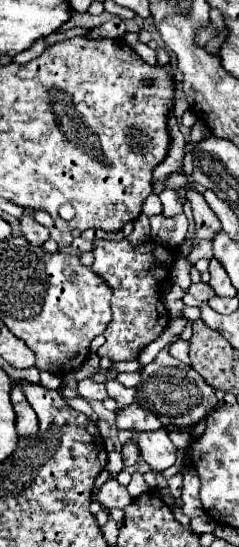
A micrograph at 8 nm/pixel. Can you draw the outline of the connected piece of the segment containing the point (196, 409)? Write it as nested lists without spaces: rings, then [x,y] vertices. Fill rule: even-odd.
[[[167,348],[161,350],[159,356],[141,370],[141,382],[135,388],[125,388],[117,380],[107,380],[105,386],[109,396],[117,402],[117,410],[125,408],[131,402],[137,402],[145,410],[151,410],[153,414],[157,414],[157,418],[163,422],[165,428],[177,426],[181,430],[189,430],[197,422],[201,422],[211,410],[215,410],[219,402],[215,396],[215,390],[209,384],[205,384],[205,380],[191,366],[169,356]]]

